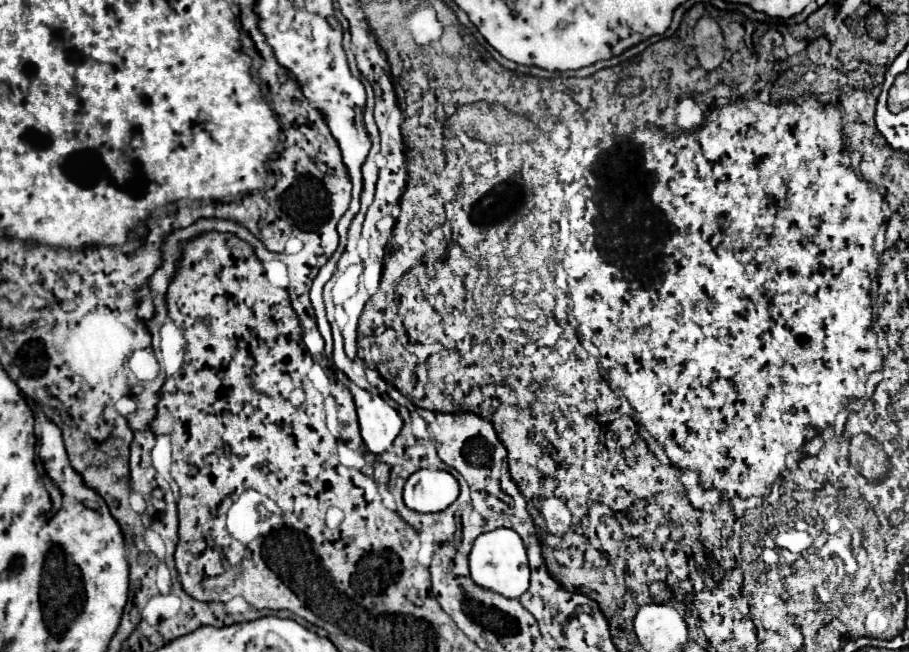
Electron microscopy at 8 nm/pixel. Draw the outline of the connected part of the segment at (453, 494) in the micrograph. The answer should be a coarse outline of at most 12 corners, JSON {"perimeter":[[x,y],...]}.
{"perimeter":[[418,470],[404,486],[414,512],[442,512],[460,486],[446,470]]}

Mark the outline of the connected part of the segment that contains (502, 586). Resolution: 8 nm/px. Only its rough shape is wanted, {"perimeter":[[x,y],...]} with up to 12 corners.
{"perimeter":[[514,530],[480,534],[470,576],[506,598],[528,590],[526,548]]}

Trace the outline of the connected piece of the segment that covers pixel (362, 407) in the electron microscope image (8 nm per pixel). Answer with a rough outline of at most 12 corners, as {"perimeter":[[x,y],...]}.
{"perimeter":[[338,368],[334,376],[354,396],[362,440],[386,452],[402,428],[400,414],[358,388]]}

